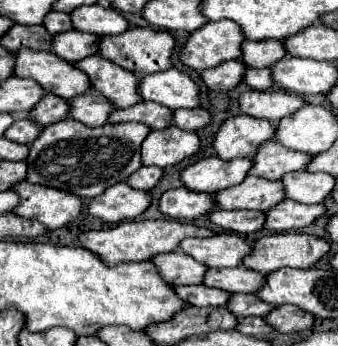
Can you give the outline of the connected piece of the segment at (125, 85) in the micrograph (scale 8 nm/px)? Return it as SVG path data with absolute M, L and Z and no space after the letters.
M91 55L83 61L77 61L75 67L89 77L91 89L109 99L111 105L131 107L141 101L141 97L135 93L135 85L139 83L139 79L135 79L133 73L119 69L119 65L99 55Z

